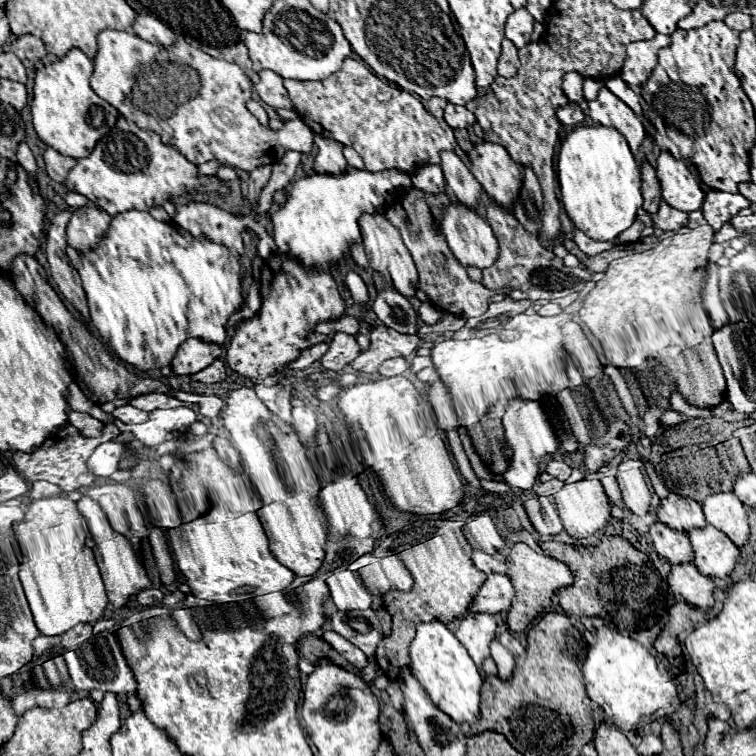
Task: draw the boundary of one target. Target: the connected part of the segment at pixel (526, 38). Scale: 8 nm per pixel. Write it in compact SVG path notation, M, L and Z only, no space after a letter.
M519 8L515 10L505 24L505 36L517 46L523 48L531 42L531 34L533 34L533 24L535 18L531 16L531 12L527 8Z

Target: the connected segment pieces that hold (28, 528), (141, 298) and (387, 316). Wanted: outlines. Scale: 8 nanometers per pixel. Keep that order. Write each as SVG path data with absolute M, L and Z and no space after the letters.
M53 496L53 498L41 498L29 504L25 520L15 526L15 538L19 542L21 550L21 564L19 564L19 578L25 588L31 612L35 616L35 624L41 634L45 636L57 636L67 632L79 622L97 622L103 618L103 612L107 608L107 596L105 586L101 580L101 574L97 572L97 564L93 558L93 536L85 524L85 518L77 510L77 502L69 500L67 496Z
M127 210L113 216L105 236L95 248L81 254L81 280L89 300L91 322L113 352L139 370L169 366L177 348L187 338L199 338L223 346L227 338L227 318L243 306L241 268L229 258L225 244L217 244L205 236L193 236L173 222L159 222L149 212Z
M395 288L381 290L377 294L371 310L377 314L377 318L385 326L389 326L401 334L417 332L417 312L415 312L413 304L403 294L399 294Z

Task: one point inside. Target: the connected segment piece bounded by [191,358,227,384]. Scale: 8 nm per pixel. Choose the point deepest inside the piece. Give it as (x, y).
(216, 372)

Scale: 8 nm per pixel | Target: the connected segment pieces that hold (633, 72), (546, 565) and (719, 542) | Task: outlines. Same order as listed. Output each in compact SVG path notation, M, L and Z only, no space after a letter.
M657 34L653 40L631 42L627 46L627 58L619 76L629 86L645 84L645 80L651 76L653 68L657 66L657 52L669 44L671 44L671 38L663 34Z
M519 542L511 548L505 564L507 564L507 576L511 578L511 582L515 586L515 592L517 592L515 598L513 598L513 604L509 608L509 614L507 614L507 626L511 628L511 632L523 632L543 612L549 610L553 592L563 588L563 586L569 586L573 582L573 576L571 576L571 570L563 562L553 560L545 554L537 554L535 550L531 550L523 542Z
M707 524L705 528L691 530L689 538L695 552L693 564L703 576L725 580L733 572L739 548L721 530Z

